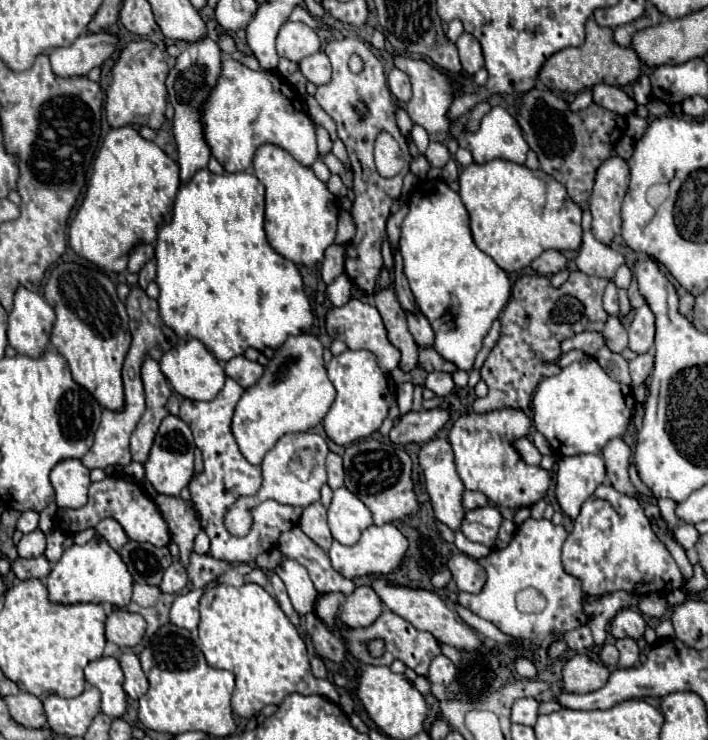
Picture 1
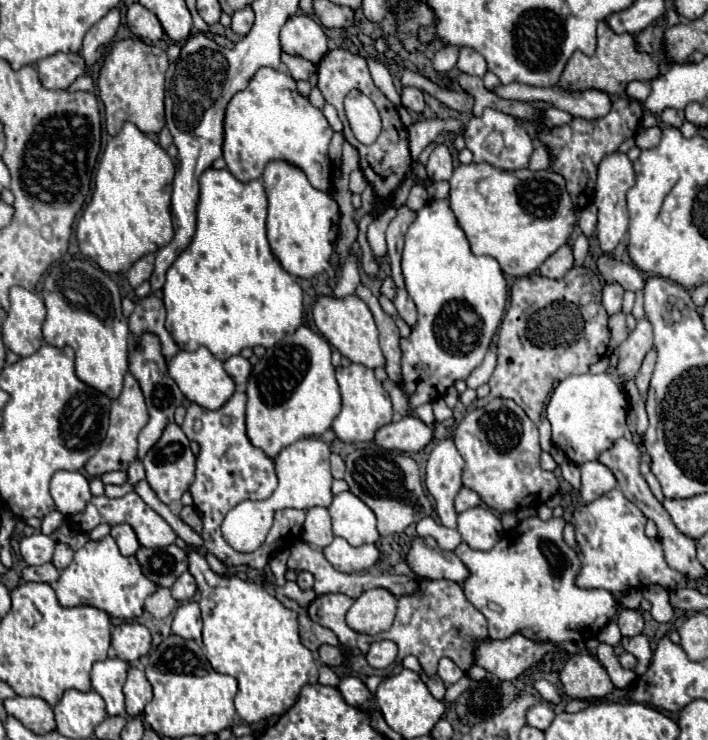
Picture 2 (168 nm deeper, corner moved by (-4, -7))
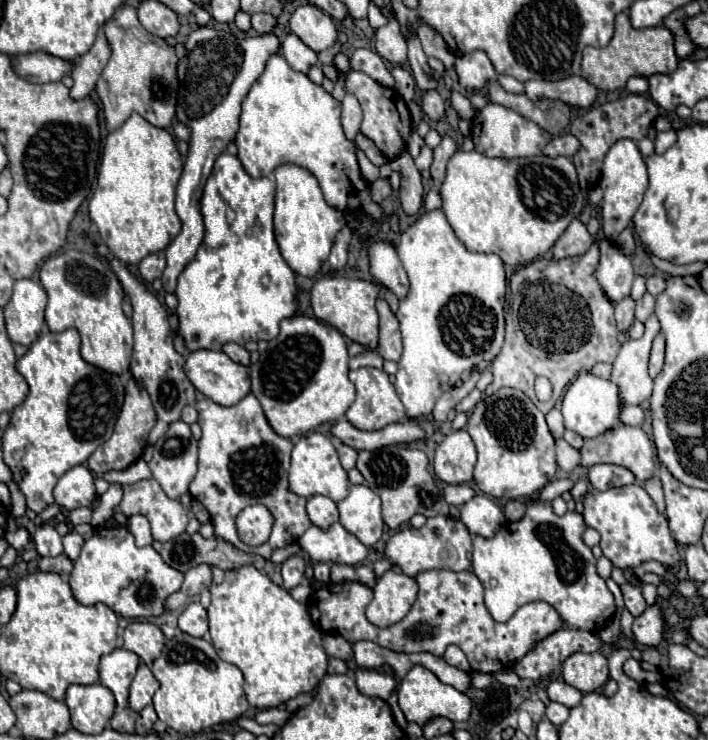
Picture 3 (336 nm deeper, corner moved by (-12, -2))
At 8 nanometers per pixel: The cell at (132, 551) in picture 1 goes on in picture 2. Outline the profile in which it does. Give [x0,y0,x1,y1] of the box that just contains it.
[136,544,188,588]

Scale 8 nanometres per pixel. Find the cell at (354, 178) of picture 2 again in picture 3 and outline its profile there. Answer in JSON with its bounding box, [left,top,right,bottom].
[356,146,378,183]

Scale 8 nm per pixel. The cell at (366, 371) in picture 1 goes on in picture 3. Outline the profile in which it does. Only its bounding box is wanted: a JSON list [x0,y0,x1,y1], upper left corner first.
[346,367,406,431]

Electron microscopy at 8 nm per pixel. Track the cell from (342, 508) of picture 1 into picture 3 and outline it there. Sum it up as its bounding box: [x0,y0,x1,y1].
[338,485,384,545]

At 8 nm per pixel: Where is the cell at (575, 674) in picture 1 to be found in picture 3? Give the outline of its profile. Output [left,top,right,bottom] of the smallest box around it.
[562,653,610,693]

